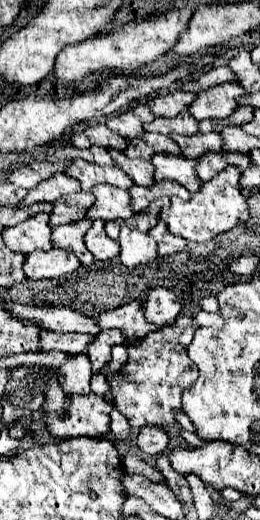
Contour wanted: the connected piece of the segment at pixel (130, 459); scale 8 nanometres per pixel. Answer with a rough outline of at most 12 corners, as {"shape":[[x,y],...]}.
{"shape":[[120,456],[127,474],[141,475],[153,483],[163,480],[155,466],[136,456]]}

